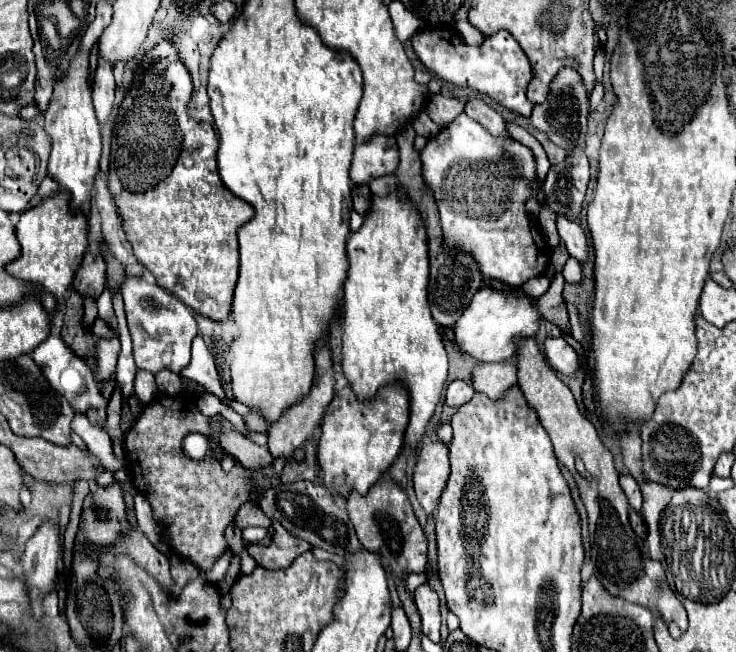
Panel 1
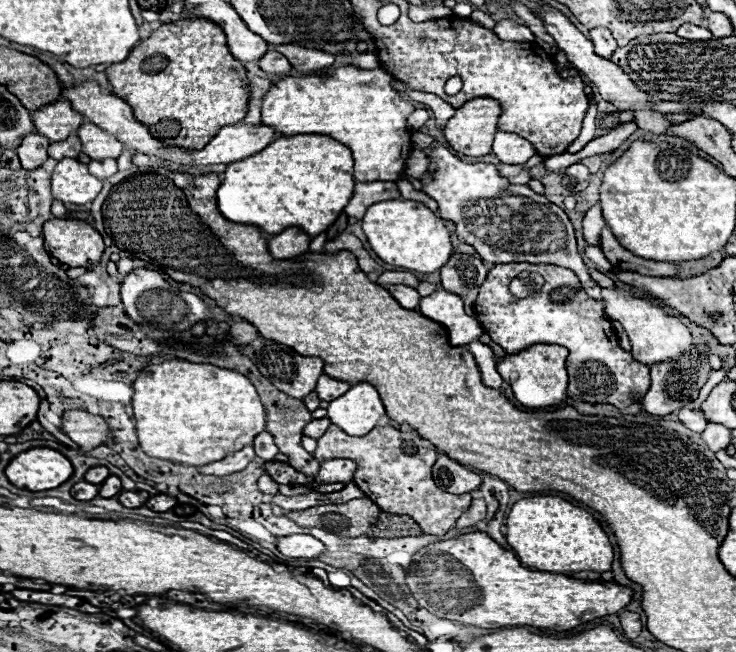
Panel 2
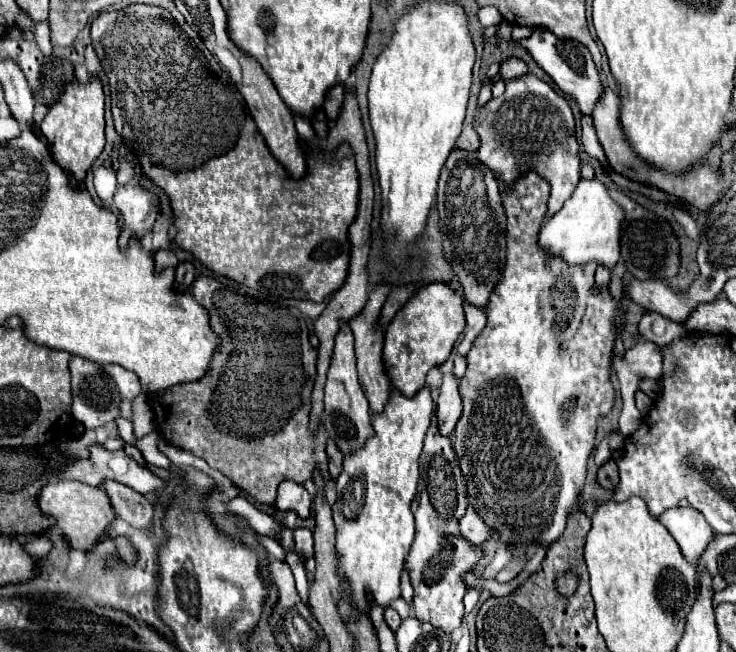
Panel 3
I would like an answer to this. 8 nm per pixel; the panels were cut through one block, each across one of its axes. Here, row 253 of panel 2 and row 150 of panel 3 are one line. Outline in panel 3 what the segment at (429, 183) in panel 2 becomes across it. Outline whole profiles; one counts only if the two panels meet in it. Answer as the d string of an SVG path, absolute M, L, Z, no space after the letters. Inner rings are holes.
M524 74L522 78L508 80L506 92L482 106L474 124L474 130L480 136L480 164L494 174L502 188L508 188L508 184L514 186L524 172L536 172L550 184L546 218L552 218L580 182L578 142L574 136L570 104L534 74Z

